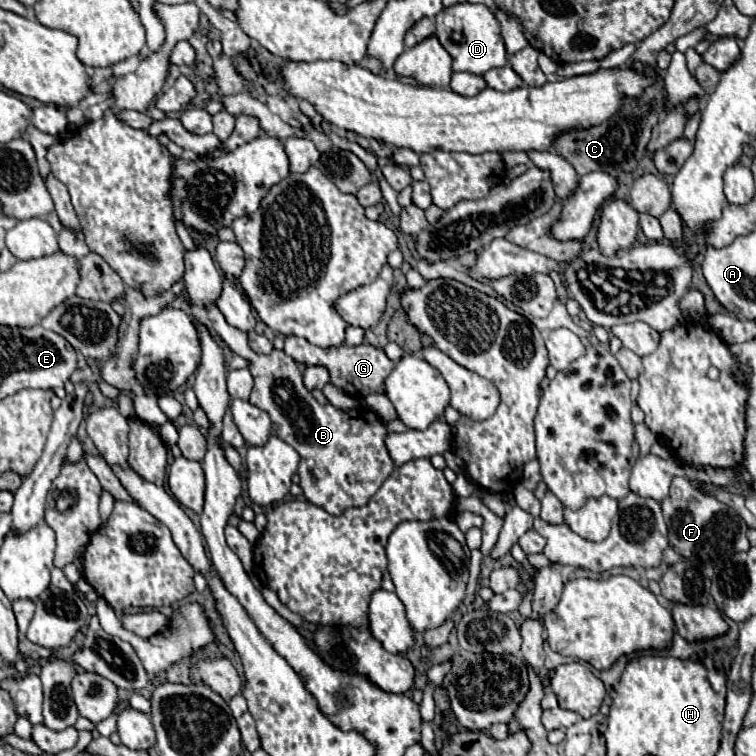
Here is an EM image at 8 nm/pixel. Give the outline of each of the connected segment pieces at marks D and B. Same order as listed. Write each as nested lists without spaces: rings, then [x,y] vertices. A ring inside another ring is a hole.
[[[459,3],[459,5],[445,7],[437,15],[435,35],[445,47],[445,51],[453,57],[453,71],[469,71],[475,75],[483,75],[493,67],[509,65],[499,23],[485,5]]]
[[[215,305],[207,307],[207,313],[213,323],[211,329],[221,335],[231,351],[249,361],[249,371],[255,379],[249,401],[269,413],[273,431],[301,455],[297,473],[307,501],[331,515],[343,515],[345,509],[367,505],[367,501],[395,469],[385,445],[387,435],[407,431],[407,427],[397,419],[385,421],[367,407],[341,411],[331,403],[317,403],[311,397],[311,391],[303,385],[303,377],[291,357],[275,349],[271,355],[253,353],[247,345],[245,333],[231,327]]]

